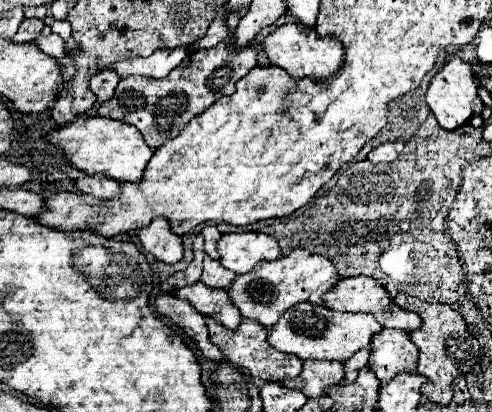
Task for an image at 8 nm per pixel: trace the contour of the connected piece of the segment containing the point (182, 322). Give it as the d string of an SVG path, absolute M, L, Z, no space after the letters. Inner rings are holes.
M161 292L155 300L155 310L161 316L167 316L169 320L173 320L187 334L187 338L197 344L205 360L213 360L213 362L225 360L223 352L209 340L205 318L187 300L179 300L175 294Z

